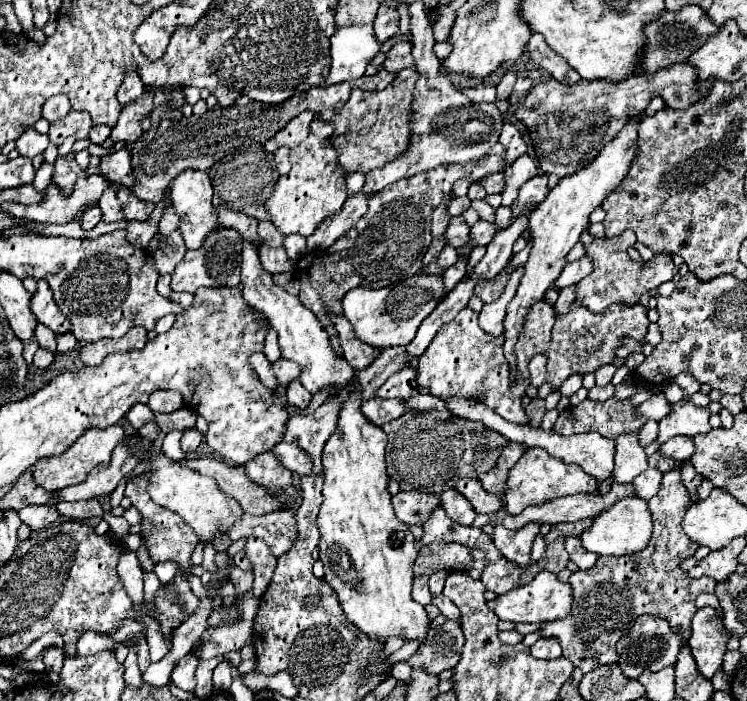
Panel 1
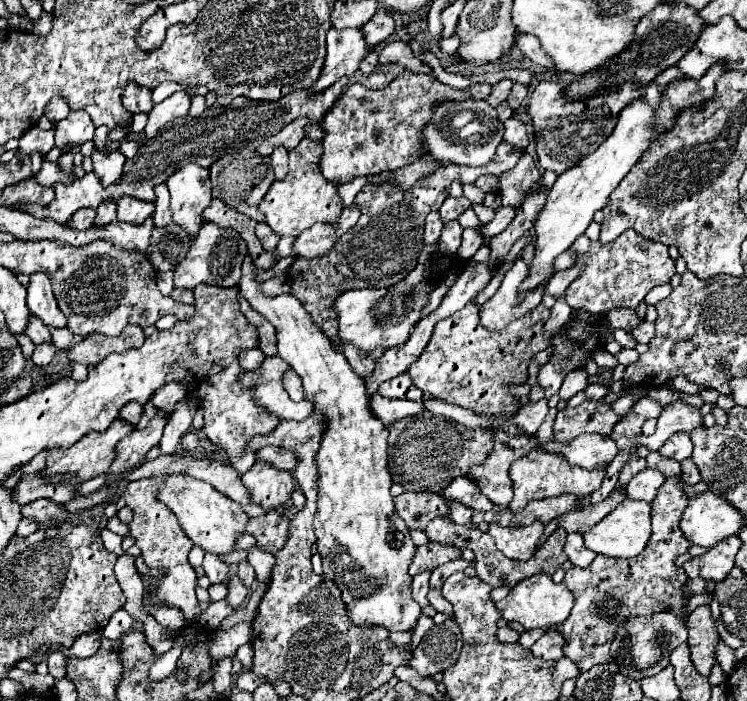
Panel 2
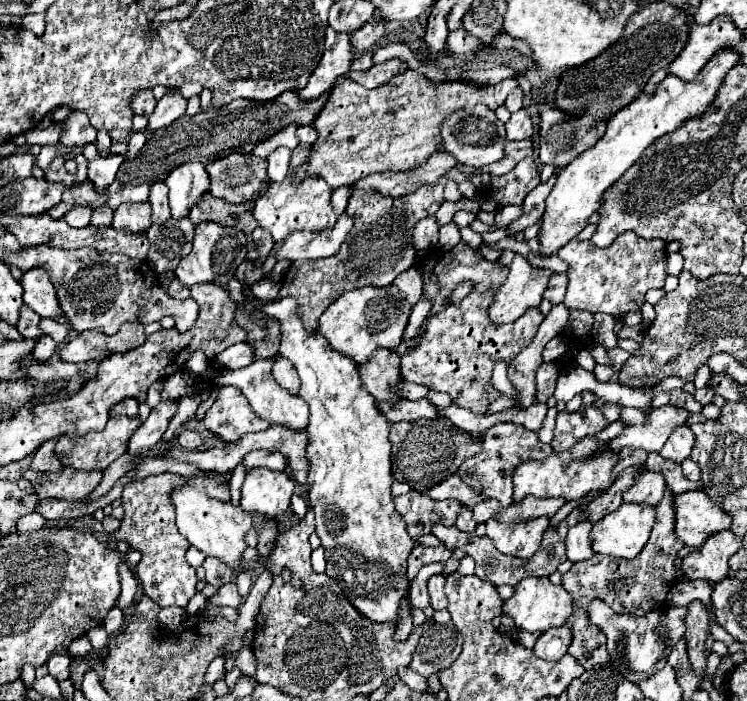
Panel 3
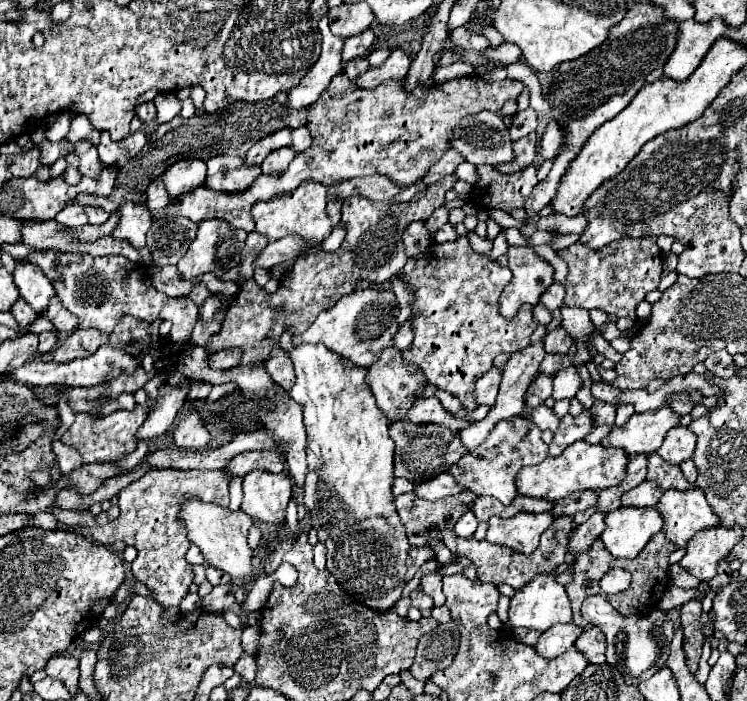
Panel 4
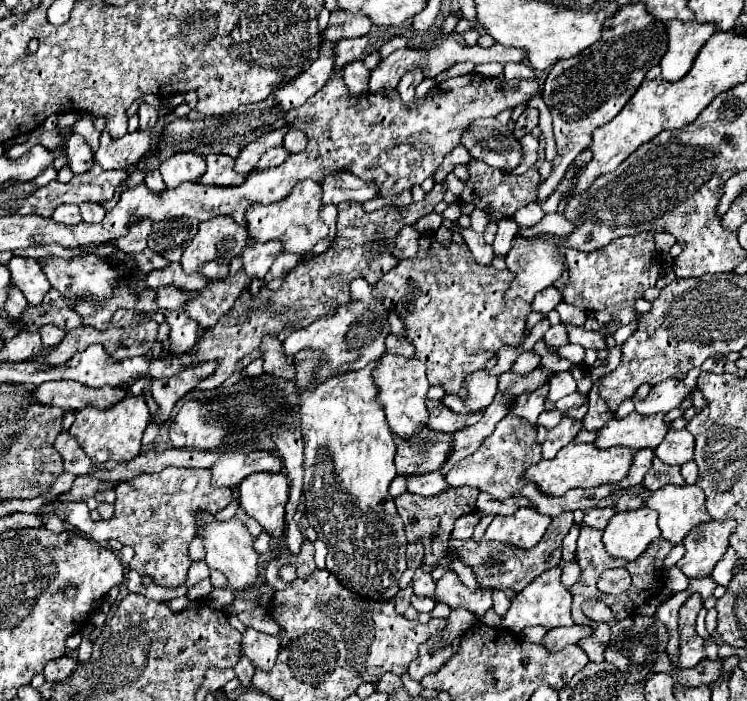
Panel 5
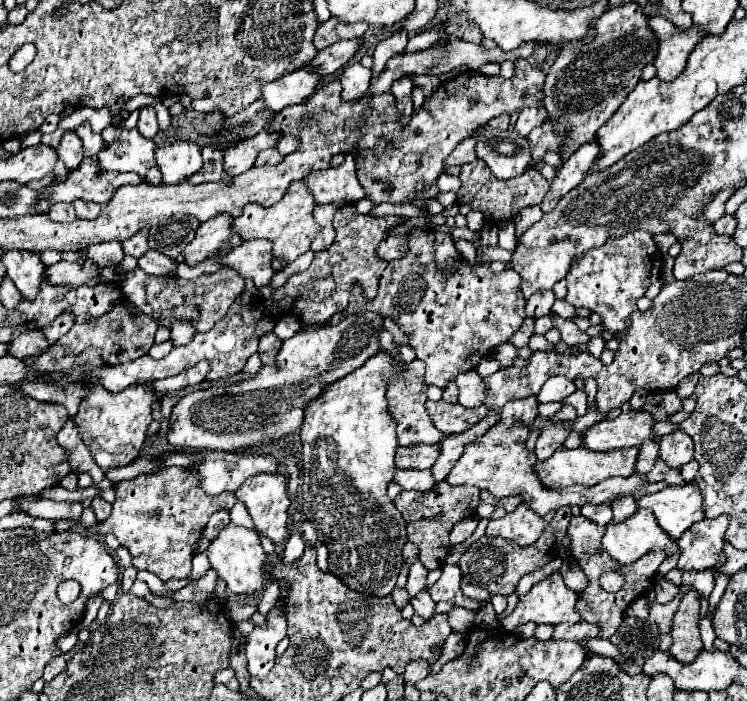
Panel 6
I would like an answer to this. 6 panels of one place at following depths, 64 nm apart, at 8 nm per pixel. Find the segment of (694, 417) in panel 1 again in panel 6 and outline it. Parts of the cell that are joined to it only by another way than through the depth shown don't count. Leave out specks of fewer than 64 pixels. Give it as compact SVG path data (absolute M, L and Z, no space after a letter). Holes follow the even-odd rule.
M638 388L629 400L631 406L628 414L620 414L614 420L604 420L584 432L582 446L606 452L626 446L640 446L644 440L658 440L654 434L654 418L648 412L640 412L648 393Z

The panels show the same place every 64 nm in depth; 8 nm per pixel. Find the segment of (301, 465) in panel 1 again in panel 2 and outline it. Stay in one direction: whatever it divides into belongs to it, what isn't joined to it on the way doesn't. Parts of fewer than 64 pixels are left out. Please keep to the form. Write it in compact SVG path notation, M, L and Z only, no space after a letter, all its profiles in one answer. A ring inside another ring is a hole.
M266 446L258 450L258 460L264 460L278 470L294 470L294 464L298 464L294 452L278 446Z

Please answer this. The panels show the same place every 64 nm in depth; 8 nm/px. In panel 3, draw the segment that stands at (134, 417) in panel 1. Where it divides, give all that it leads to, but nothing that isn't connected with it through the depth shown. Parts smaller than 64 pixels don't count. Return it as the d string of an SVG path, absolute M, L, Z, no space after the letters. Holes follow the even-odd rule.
M126 398L122 400L118 406L112 408L110 416L118 416L118 414L126 414L126 416L138 416L138 402L134 398Z

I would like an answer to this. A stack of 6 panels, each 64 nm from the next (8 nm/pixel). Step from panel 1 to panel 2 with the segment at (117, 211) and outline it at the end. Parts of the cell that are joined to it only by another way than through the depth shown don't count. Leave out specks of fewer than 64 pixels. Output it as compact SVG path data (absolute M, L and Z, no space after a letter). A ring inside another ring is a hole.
M104 200L100 206L98 206L98 216L96 216L96 224L102 226L102 224L112 224L116 220L116 204L112 204L110 200Z

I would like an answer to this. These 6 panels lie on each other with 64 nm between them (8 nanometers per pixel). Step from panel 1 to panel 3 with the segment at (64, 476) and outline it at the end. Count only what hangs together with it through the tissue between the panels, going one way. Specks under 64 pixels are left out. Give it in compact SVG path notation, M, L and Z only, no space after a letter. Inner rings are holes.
M112 416L102 432L88 432L76 440L62 438L54 446L54 456L60 460L62 466L70 466L76 470L106 470L116 458L120 458L126 452L126 444L134 430L140 426L138 418L128 418L128 416Z

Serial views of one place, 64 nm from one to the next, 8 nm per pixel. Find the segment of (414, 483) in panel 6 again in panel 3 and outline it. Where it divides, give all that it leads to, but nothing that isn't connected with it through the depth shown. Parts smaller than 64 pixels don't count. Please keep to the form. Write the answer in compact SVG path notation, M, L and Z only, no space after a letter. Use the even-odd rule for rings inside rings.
M458 474L448 476L444 482L436 484L436 486L430 488L426 494L428 494L430 498L434 498L434 500L446 500L446 498L458 500L460 504L464 504L464 506L468 506L468 508L474 508L476 504L480 504L480 502L486 500L482 494L474 492L474 488L470 488Z

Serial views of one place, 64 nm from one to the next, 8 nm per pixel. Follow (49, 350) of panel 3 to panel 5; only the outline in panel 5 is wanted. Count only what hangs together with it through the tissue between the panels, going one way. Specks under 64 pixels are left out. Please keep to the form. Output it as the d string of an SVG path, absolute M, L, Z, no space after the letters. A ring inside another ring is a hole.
M46 324L46 326L42 326L40 336L42 336L42 346L44 346L44 348L54 348L54 346L66 336L66 332L60 330L58 326Z

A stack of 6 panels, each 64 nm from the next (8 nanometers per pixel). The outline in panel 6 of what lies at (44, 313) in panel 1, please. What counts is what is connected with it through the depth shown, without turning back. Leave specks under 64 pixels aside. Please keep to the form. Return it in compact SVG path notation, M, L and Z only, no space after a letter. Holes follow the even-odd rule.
M8 250L2 256L2 264L8 268L8 276L22 292L22 296L26 300L34 300L44 280L44 264L40 256L26 250Z

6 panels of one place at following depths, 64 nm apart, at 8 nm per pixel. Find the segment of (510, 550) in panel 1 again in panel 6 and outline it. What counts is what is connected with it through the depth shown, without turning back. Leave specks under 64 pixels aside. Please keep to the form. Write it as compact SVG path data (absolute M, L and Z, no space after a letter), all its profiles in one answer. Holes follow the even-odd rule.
M520 504L514 512L506 514L500 520L490 520L486 534L490 536L500 536L506 540L512 540L520 546L530 546L534 544L540 534L544 532L546 524L554 518L554 512L546 514L546 516L538 516L536 512L532 512L526 504Z

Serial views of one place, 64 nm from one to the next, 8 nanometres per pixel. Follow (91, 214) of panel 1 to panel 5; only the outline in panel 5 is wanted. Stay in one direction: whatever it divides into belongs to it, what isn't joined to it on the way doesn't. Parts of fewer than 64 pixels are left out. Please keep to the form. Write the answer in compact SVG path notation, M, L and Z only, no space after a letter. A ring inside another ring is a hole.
M62 204L56 208L54 212L54 222L58 224L66 224L66 226L74 226L74 224L80 224L82 222L82 216L80 216L80 210L78 206L70 206L70 204Z

